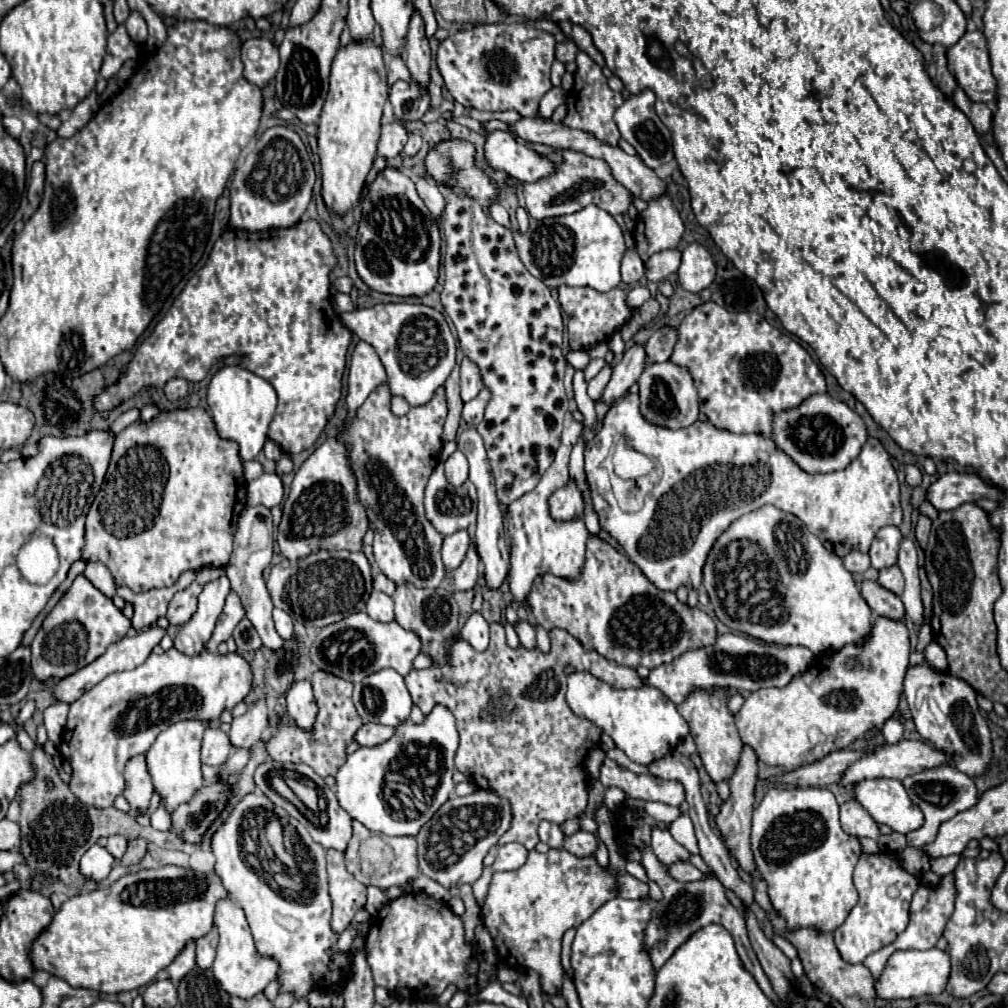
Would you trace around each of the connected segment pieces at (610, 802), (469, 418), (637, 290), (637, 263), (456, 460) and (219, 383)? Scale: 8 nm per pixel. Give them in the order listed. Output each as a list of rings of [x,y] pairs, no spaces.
[[[607,787],[605,789],[603,803],[605,803],[607,809],[617,809],[617,807],[623,805],[623,801],[625,801],[625,793],[621,789],[617,789],[617,787]]]
[[[481,389],[481,393],[475,399],[467,401],[463,405],[463,419],[469,427],[477,427],[481,423],[487,401],[489,401],[489,389]]]
[[[635,285],[635,287],[631,287],[631,291],[627,295],[627,301],[629,301],[631,307],[641,307],[649,297],[651,297],[651,293],[645,285]]]
[[[627,249],[621,261],[621,281],[625,285],[635,285],[639,281],[643,281],[645,273],[643,273],[643,261],[637,255],[637,249]]]
[[[459,449],[445,461],[445,477],[453,487],[461,487],[467,481],[467,457]]]
[[[223,367],[215,373],[207,389],[207,403],[215,421],[215,429],[221,439],[235,441],[239,445],[241,461],[253,461],[267,441],[267,429],[275,415],[277,393],[259,375],[245,371],[241,367]]]

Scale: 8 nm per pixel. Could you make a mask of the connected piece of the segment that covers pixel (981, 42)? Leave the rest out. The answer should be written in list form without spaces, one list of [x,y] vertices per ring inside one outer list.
[[[977,29],[965,33],[949,51],[949,69],[971,101],[997,99],[997,79],[991,73],[985,35]]]

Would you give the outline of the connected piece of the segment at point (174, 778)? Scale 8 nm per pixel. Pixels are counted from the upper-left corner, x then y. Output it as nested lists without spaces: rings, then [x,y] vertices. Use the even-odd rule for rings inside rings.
[[[187,719],[187,721],[177,721],[169,725],[165,731],[159,733],[155,743],[147,751],[147,767],[153,777],[155,791],[161,795],[161,801],[167,811],[173,811],[177,805],[185,803],[191,799],[191,795],[203,785],[201,777],[201,761],[199,761],[199,751],[201,751],[201,735],[205,733],[207,727],[217,725],[225,732],[229,732],[231,724],[221,723],[221,721],[209,721],[201,723],[197,719]]]

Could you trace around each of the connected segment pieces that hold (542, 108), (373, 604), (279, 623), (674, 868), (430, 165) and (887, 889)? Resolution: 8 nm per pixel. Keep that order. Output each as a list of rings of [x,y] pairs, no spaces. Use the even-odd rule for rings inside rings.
[[[552,87],[539,103],[538,115],[544,118],[551,118],[554,110],[566,101],[566,92],[561,87]]]
[[[373,591],[367,601],[367,615],[381,623],[391,623],[393,617],[393,599],[381,591]]]
[[[275,609],[275,611],[273,611],[273,619],[275,619],[275,629],[277,629],[277,633],[279,633],[283,639],[291,639],[291,637],[293,637],[293,621],[291,621],[291,617],[289,617],[285,611]]]
[[[679,861],[679,863],[671,865],[671,867],[667,867],[667,871],[669,871],[669,875],[671,875],[673,879],[677,879],[677,881],[681,881],[681,883],[699,881],[701,877],[705,877],[697,867],[693,867],[691,863],[683,863],[683,861]]]
[[[463,139],[439,141],[433,149],[429,149],[427,157],[423,159],[423,169],[425,169],[425,177],[433,179],[437,185],[445,185],[449,189],[461,189],[469,199],[475,199],[477,203],[481,203],[485,213],[489,213],[489,207],[493,203],[499,203],[501,185],[495,179],[491,179],[483,169],[477,167],[475,145],[469,141],[463,141]]]
[[[893,853],[861,855],[855,867],[855,887],[859,891],[859,903],[851,909],[841,927],[835,929],[835,945],[847,963],[861,963],[869,953],[895,941],[905,931],[909,921],[909,903],[919,887],[919,877],[907,873]]]

